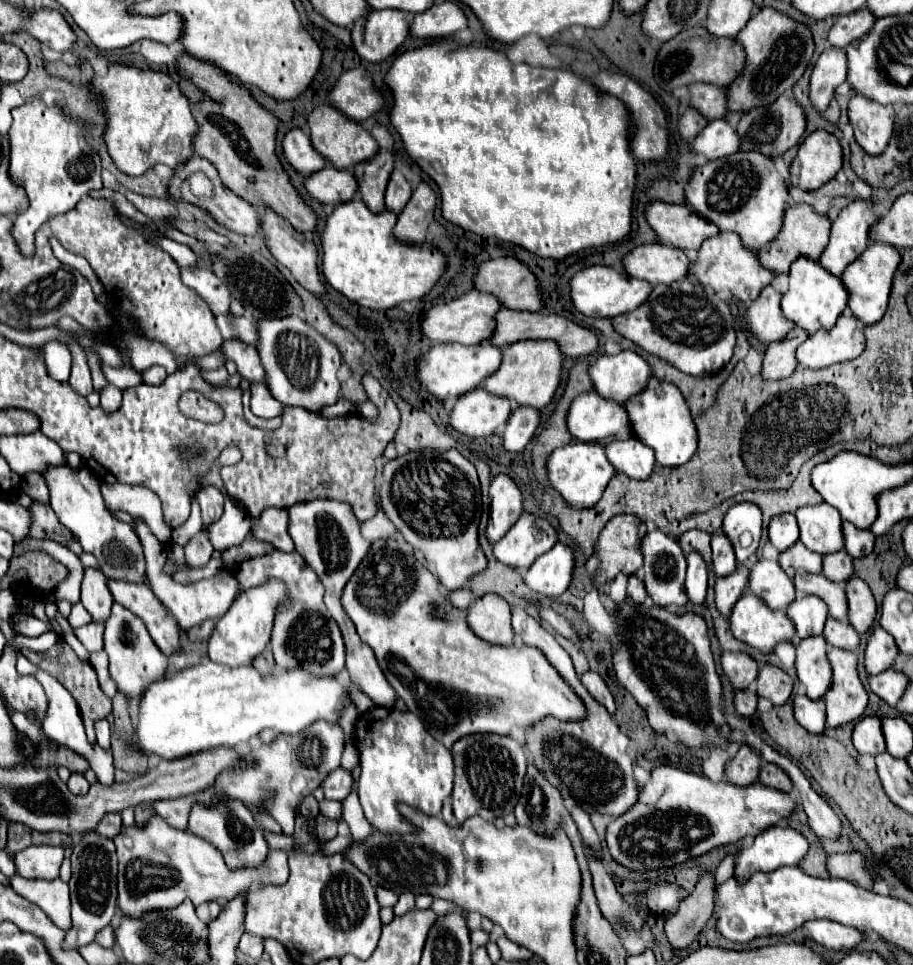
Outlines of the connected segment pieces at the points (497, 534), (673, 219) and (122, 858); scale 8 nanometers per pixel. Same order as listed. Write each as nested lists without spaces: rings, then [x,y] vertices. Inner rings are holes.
[[[497,475],[491,481],[489,503],[491,507],[489,507],[489,521],[487,521],[485,533],[489,543],[495,543],[521,517],[523,513],[521,491],[507,475]]]
[[[653,201],[645,207],[645,221],[655,231],[659,243],[667,243],[683,251],[697,251],[705,239],[719,233],[715,225],[693,215],[685,205],[661,201]]]
[[[153,815],[145,827],[123,829],[115,837],[119,873],[117,907],[127,917],[139,917],[147,911],[169,911],[191,899],[195,907],[217,899],[235,899],[253,887],[283,885],[289,879],[287,851],[269,851],[267,859],[255,869],[229,871],[223,855],[207,841],[185,831],[169,827],[159,815]]]

